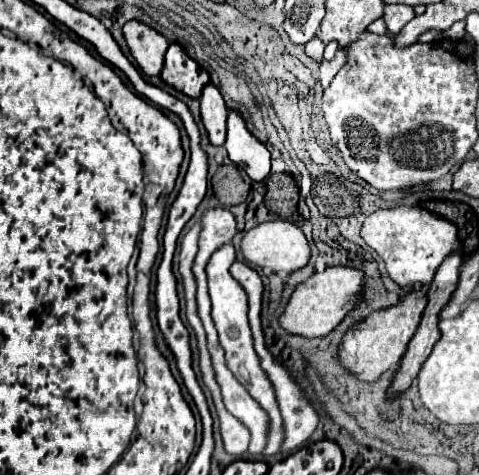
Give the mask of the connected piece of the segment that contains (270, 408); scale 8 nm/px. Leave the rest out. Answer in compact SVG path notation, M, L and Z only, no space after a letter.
M231 243L223 245L221 249L217 249L217 253L213 253L213 257L209 259L205 273L207 273L207 287L209 287L209 297L211 297L211 305L213 305L213 321L215 321L215 329L219 333L219 343L225 351L225 363L231 369L231 373L237 377L237 381L249 391L249 395L253 395L253 399L265 409L267 417L269 417L269 437L267 437L267 445L263 449L261 455L275 455L279 453L281 445L283 445L283 421L281 421L281 413L275 401L275 391L273 385L269 383L269 379L265 377L265 373L259 367L259 359L255 355L253 349L253 339L251 339L251 329L249 329L249 321L247 321L247 295L241 289L241 285L231 277L229 267L235 261L235 249Z

